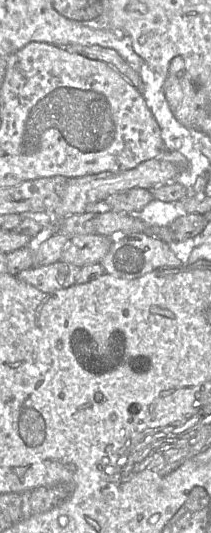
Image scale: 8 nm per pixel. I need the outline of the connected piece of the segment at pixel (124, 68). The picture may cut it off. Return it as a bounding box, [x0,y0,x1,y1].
[59,44,142,93]

